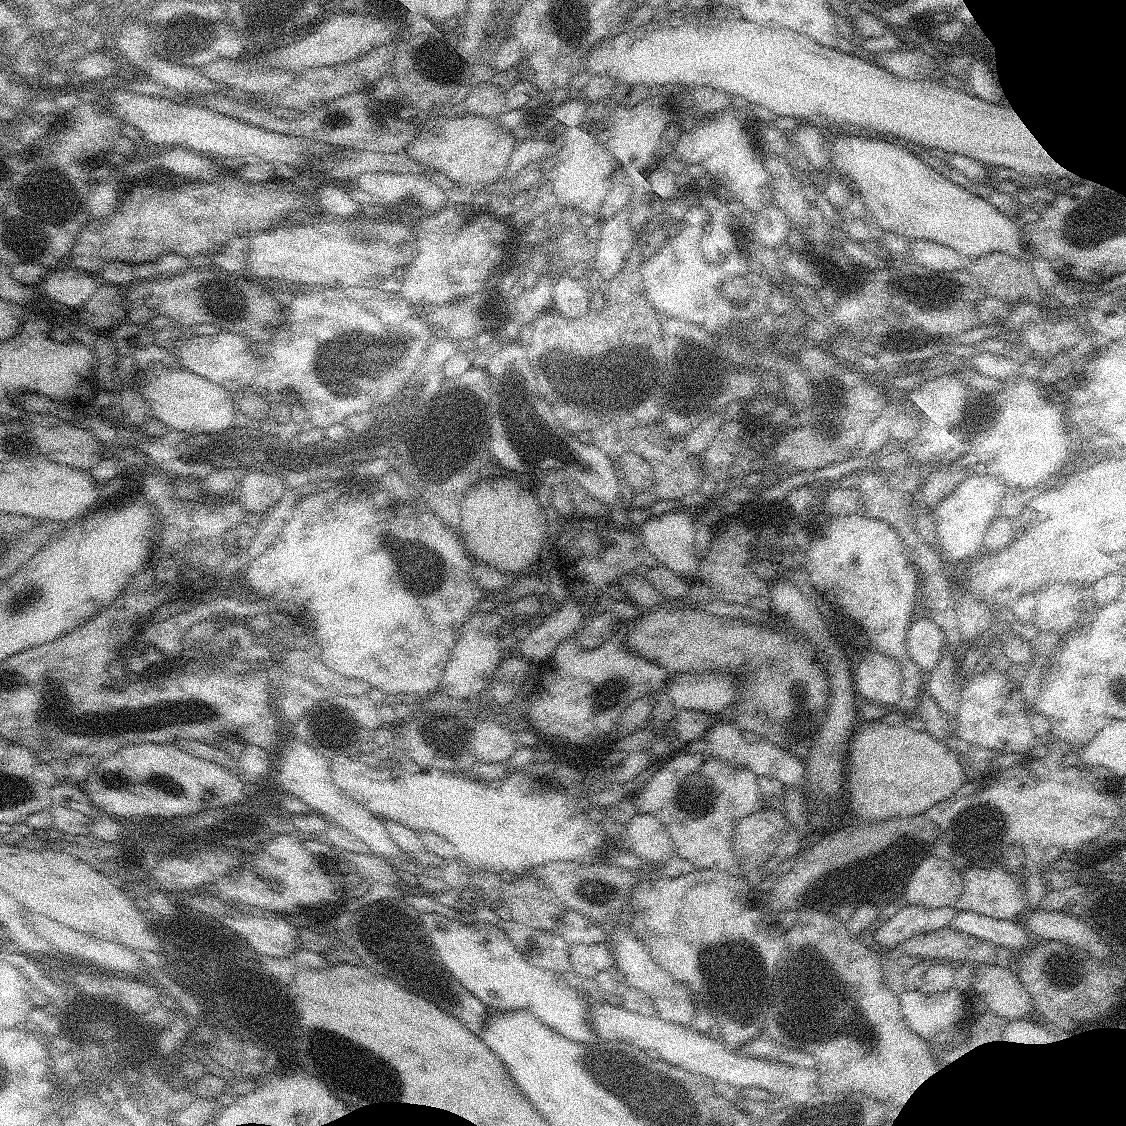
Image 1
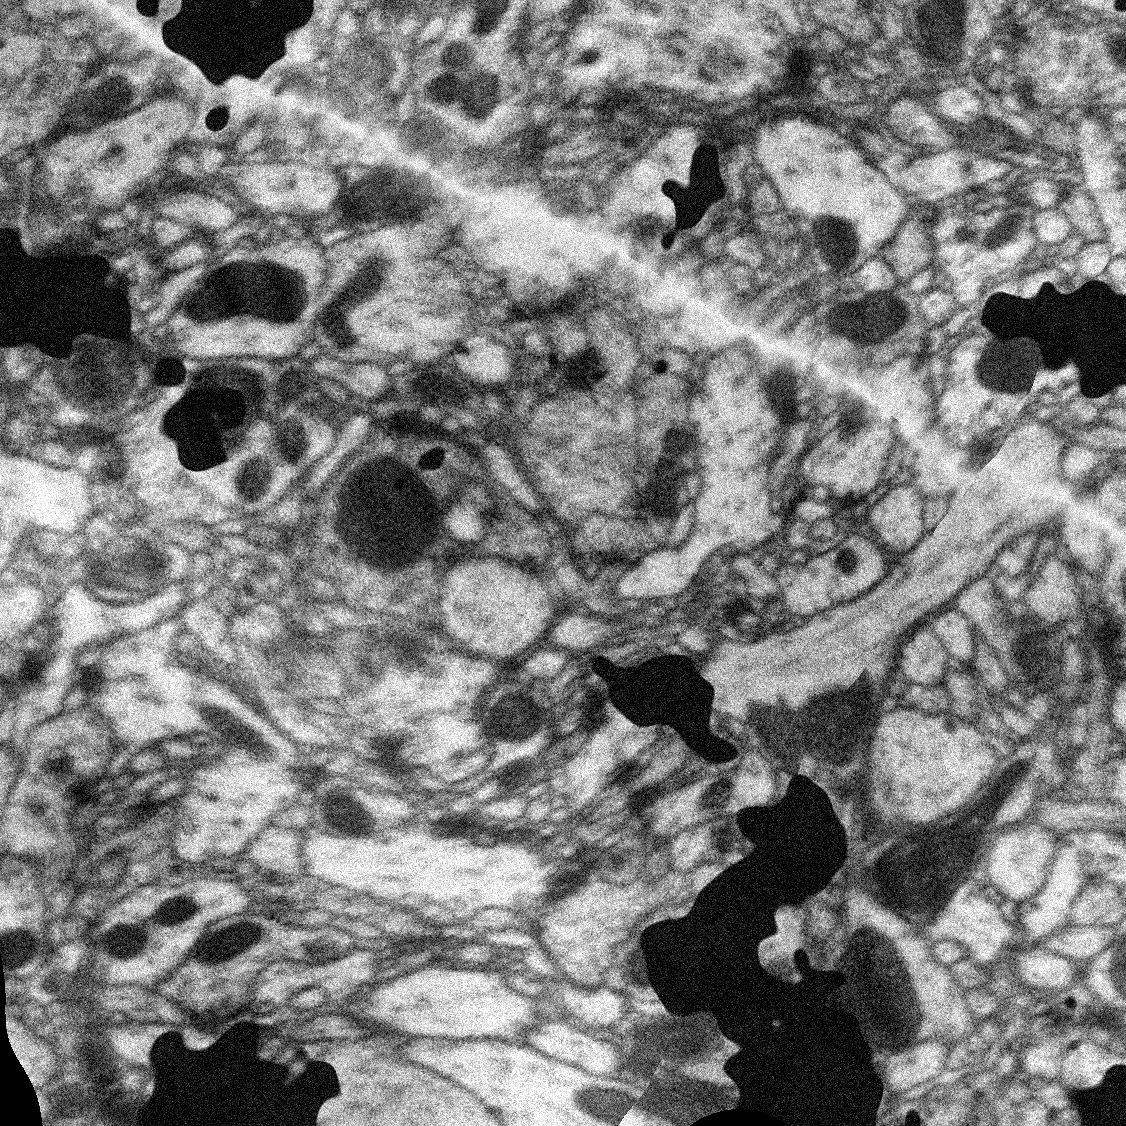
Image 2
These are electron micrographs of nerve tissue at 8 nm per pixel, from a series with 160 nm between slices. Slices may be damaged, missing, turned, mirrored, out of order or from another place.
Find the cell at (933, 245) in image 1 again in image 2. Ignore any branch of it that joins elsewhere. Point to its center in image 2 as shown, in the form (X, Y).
(874, 275)

